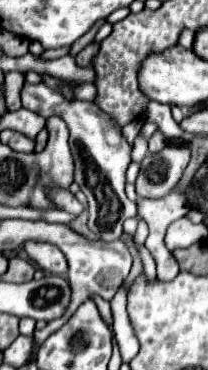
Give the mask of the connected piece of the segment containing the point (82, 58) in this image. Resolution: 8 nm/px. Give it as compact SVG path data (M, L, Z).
M97 41L97 43L89 43L89 45L75 57L75 63L77 63L79 67L89 67L91 61L97 57L97 53L99 53L99 41Z

